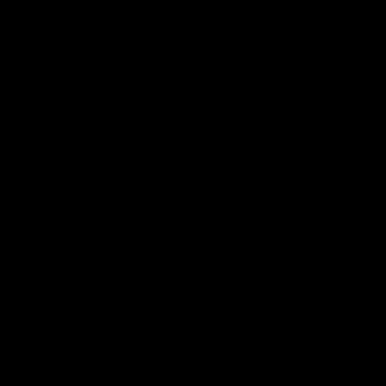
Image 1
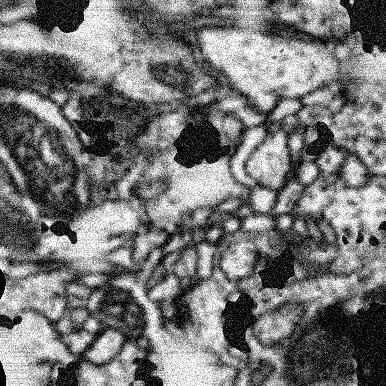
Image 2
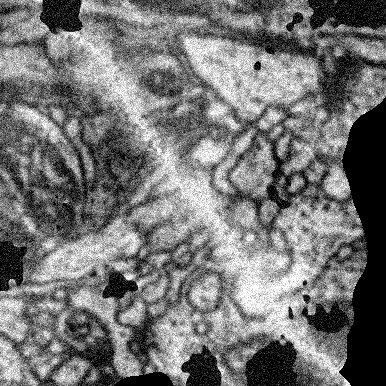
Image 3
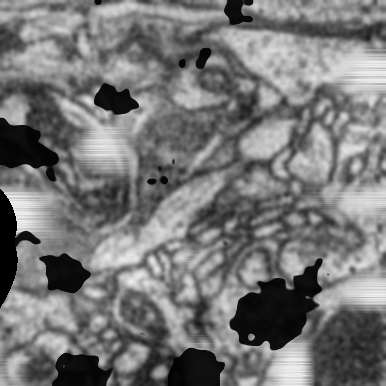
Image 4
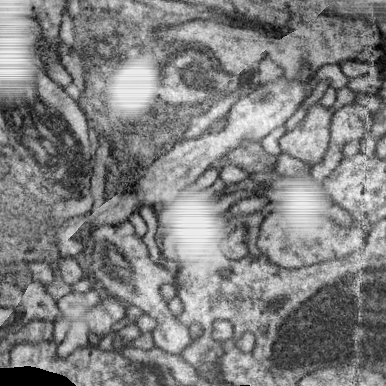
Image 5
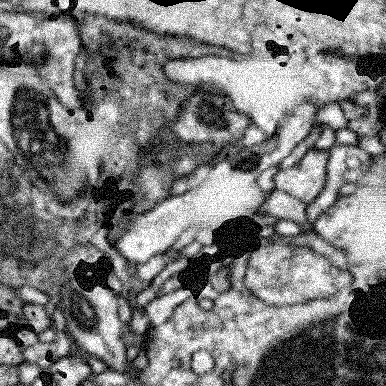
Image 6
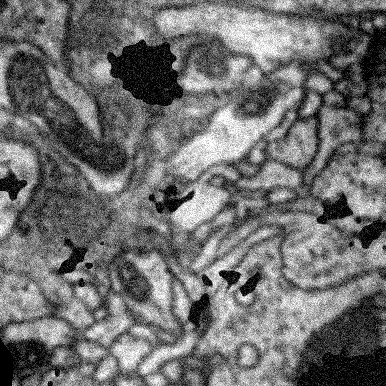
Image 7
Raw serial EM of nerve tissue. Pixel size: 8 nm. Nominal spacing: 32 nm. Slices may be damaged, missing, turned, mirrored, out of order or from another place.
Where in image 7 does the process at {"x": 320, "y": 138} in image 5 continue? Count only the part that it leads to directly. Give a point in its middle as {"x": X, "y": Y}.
{"x": 297, "y": 149}

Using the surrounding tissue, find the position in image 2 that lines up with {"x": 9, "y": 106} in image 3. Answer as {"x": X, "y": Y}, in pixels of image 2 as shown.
{"x": 6, "y": 87}

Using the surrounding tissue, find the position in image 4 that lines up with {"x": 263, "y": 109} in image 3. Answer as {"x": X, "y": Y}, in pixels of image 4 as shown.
{"x": 315, "y": 95}

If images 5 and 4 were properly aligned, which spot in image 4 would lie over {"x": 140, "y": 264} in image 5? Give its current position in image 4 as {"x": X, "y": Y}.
{"x": 161, "y": 304}

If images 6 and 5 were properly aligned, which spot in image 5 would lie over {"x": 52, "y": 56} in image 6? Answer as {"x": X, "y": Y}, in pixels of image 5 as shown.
{"x": 36, "y": 31}

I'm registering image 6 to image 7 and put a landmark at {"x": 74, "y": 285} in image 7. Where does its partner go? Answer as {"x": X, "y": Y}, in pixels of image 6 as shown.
{"x": 20, "y": 302}

